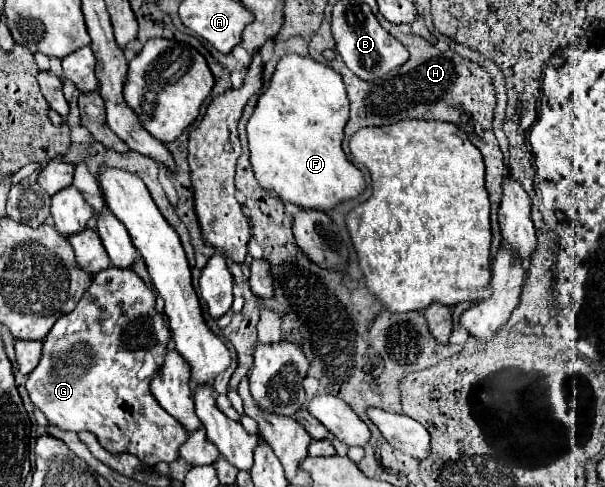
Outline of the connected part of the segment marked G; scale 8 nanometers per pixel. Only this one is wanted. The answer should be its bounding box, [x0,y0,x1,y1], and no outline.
[27,266,189,466]

